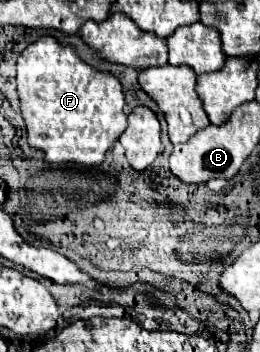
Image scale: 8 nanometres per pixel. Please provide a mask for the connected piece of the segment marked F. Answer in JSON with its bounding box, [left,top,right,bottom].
[18,36,126,168]

